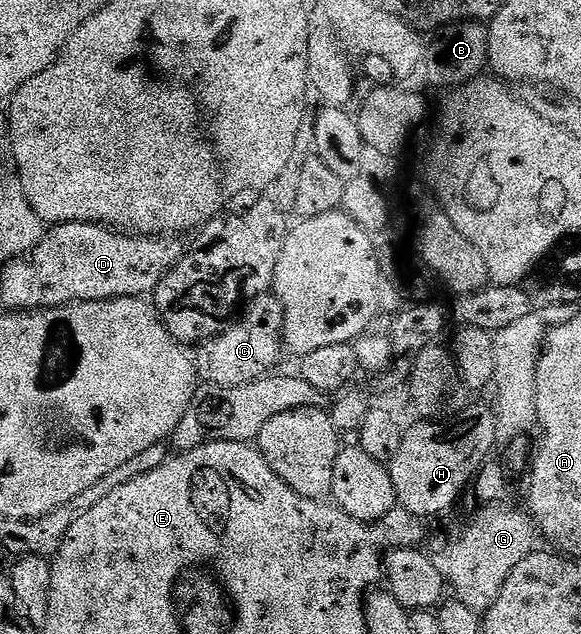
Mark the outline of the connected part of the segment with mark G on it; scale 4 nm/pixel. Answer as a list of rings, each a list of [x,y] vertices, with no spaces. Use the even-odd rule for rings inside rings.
[[[488,504],[476,514],[476,519],[457,536],[452,542],[452,547],[448,550],[448,566],[446,565],[446,582],[451,593],[466,608],[470,608],[475,614],[483,616],[492,605],[494,600],[498,600],[498,592],[502,592],[502,584],[506,584],[506,576],[526,560],[526,556],[532,553],[534,543],[534,523],[527,513],[515,510],[509,504]]]

